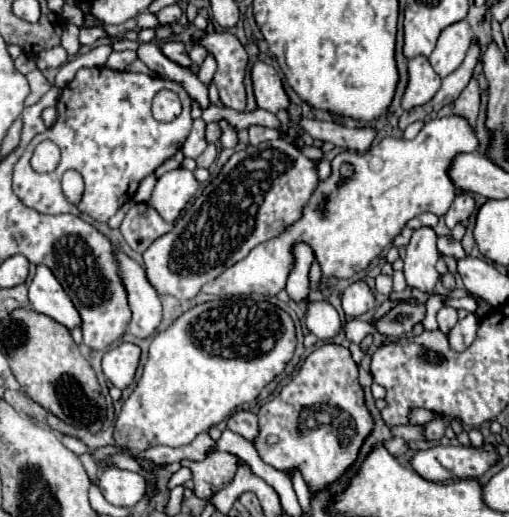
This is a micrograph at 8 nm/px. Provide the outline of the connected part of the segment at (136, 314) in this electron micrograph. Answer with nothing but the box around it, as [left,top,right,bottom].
[115,251,163,339]

